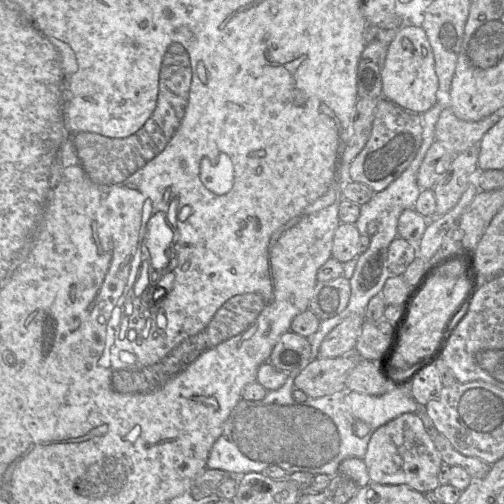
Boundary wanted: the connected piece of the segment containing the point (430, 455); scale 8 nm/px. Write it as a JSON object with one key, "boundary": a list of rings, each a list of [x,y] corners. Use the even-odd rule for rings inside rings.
{"boundary":[[[416,412],[403,413],[378,427],[369,440],[363,459],[371,482],[405,484],[421,493],[440,486],[438,472],[443,461]]]}

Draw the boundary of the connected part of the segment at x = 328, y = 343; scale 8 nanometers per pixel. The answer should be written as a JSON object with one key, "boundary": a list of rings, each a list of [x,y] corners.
{"boundary":[[[352,313],[337,324],[322,340],[319,358],[330,358],[355,352],[364,322],[363,314]]]}

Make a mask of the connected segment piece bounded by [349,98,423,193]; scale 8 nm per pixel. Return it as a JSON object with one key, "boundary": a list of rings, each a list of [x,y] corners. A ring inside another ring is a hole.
{"boundary":[[[380,98],[376,107],[370,137],[351,163],[349,180],[369,186],[375,193],[386,189],[411,164],[422,142],[422,114],[407,111]]]}

